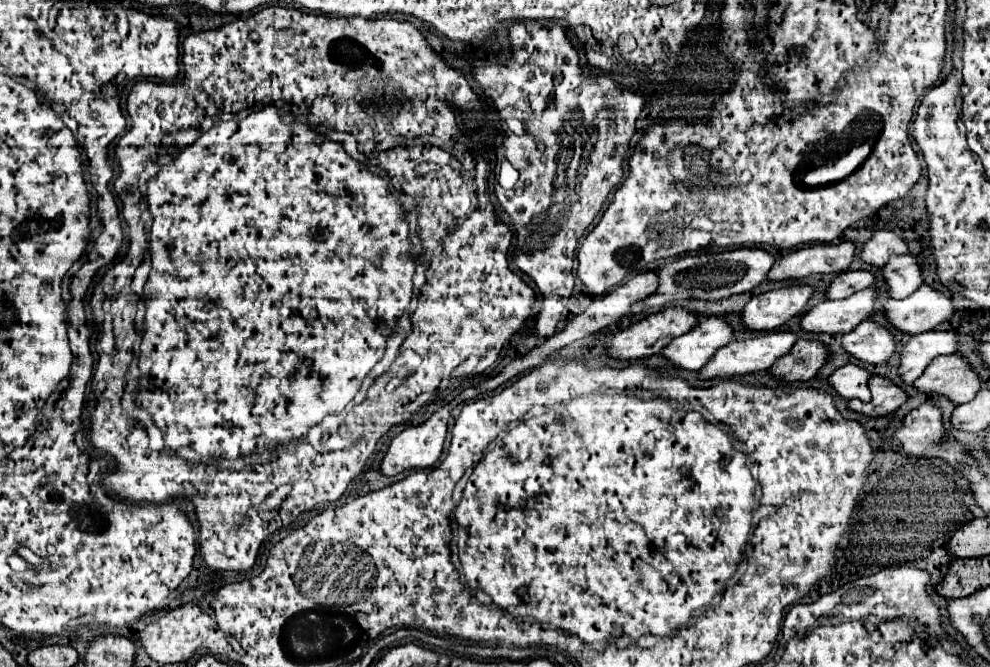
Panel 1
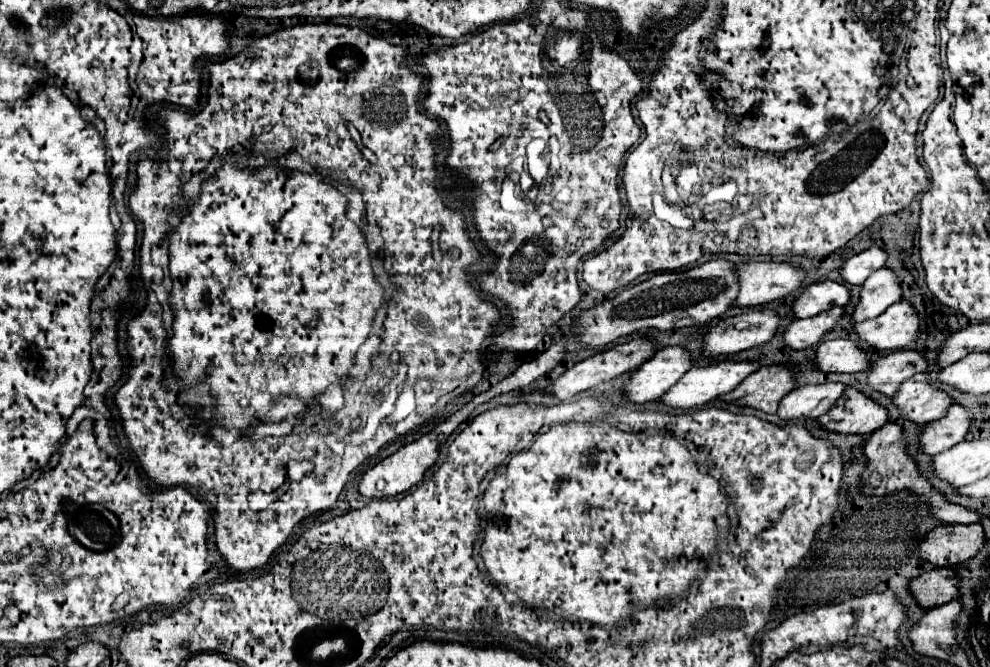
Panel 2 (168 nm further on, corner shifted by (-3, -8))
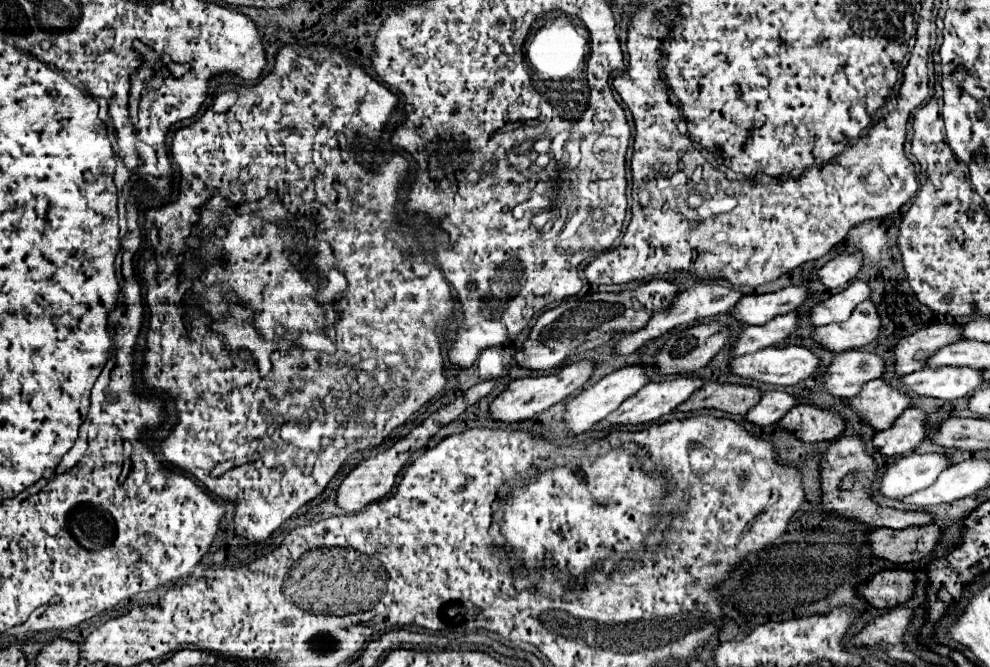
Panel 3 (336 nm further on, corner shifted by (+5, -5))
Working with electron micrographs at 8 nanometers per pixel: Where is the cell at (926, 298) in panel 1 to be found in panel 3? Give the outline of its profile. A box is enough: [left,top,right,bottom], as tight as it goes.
[810,300,880,352]

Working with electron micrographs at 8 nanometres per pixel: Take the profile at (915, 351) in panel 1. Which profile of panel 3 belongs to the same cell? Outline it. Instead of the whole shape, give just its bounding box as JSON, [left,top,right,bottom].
[822,350,884,398]

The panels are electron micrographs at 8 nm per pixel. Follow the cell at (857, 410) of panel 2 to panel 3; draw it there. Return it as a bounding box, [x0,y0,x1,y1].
[778,404,844,442]

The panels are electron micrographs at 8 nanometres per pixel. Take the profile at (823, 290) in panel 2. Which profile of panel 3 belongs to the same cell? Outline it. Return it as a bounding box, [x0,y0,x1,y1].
[730,286,810,324]

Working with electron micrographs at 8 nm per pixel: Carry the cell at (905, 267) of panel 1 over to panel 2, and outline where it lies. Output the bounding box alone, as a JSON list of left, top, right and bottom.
[852,267,902,323]

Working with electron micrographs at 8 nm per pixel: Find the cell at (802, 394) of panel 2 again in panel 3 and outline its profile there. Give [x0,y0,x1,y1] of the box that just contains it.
[744,392,796,428]

